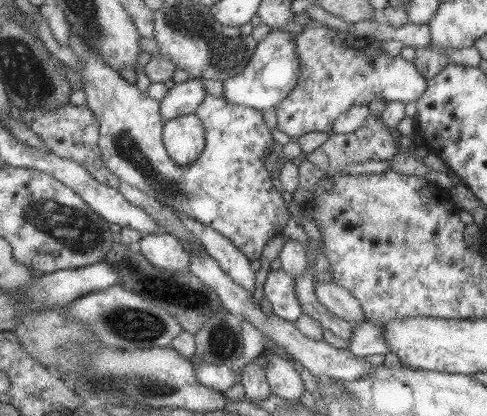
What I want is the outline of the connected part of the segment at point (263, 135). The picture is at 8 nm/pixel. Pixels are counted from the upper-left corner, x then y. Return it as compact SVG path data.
M71 26L68 32L68 47L76 54L79 61L81 61L82 70L78 73L81 75L82 91L85 93L86 107L95 115L96 122L99 123L98 128L98 149L100 152L100 159L104 162L104 165L120 180L127 184L137 188L137 190L145 193L151 198L155 198L161 205L169 206L171 210L178 210L180 213L186 214L189 218L193 218L197 222L210 226L213 230L222 234L225 238L228 238L250 261L253 259L259 259L261 256L261 249L265 246L267 240L273 238L277 234L281 234L281 229L288 225L289 213L287 212L287 195L278 187L277 183L269 178L269 173L263 167L262 159L269 153L263 150L272 150L273 140L269 129L263 123L261 119L261 110L255 110L248 106L236 105L227 102L223 97L213 96L207 93L201 103L197 105L194 110L194 115L202 121L202 125L205 127L204 133L204 149L201 154L192 162L191 166L179 166L175 164L166 153L162 143L162 118L158 111L158 100L151 99L147 94L135 86L135 84L129 84L126 82L116 70L105 66L103 62L99 60L100 56L96 55L80 38L71 30Z

